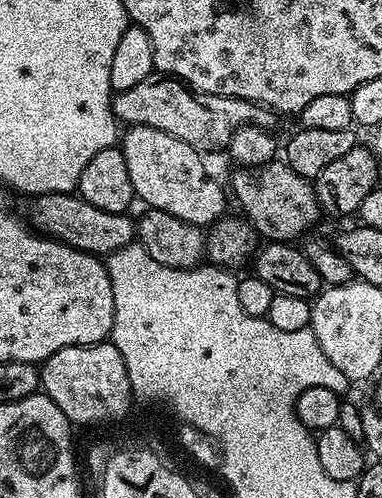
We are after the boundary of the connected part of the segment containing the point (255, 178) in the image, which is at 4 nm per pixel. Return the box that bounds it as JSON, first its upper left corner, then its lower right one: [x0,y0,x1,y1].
[234,160,320,243]

